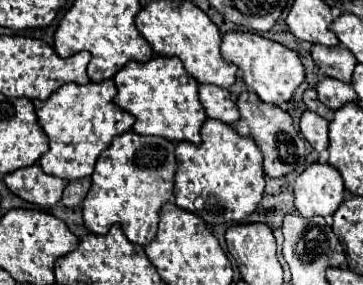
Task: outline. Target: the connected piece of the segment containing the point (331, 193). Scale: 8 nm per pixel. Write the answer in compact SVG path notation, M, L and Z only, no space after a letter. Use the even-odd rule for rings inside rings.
M314 163L306 167L294 183L296 211L302 217L334 215L346 197L344 181L332 165Z

